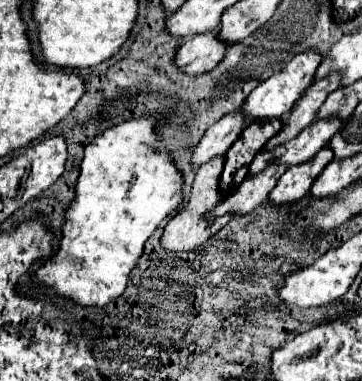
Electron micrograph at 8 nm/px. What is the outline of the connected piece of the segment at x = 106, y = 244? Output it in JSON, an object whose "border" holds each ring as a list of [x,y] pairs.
{"border":[[[160,115],[140,117],[114,125],[86,147],[76,183],[76,195],[64,215],[60,249],[34,275],[40,285],[48,287],[64,301],[76,303],[80,307],[104,307],[110,301],[116,301],[128,287],[130,271],[144,253],[146,239],[154,233],[162,219],[176,211],[182,203],[182,175],[172,163],[168,151],[162,145],[160,149],[152,145],[158,143],[154,131],[158,117]]]}

